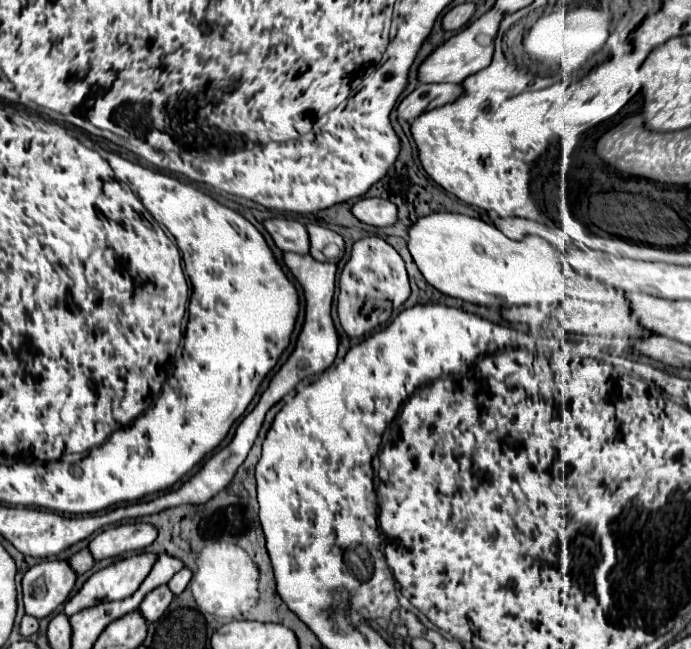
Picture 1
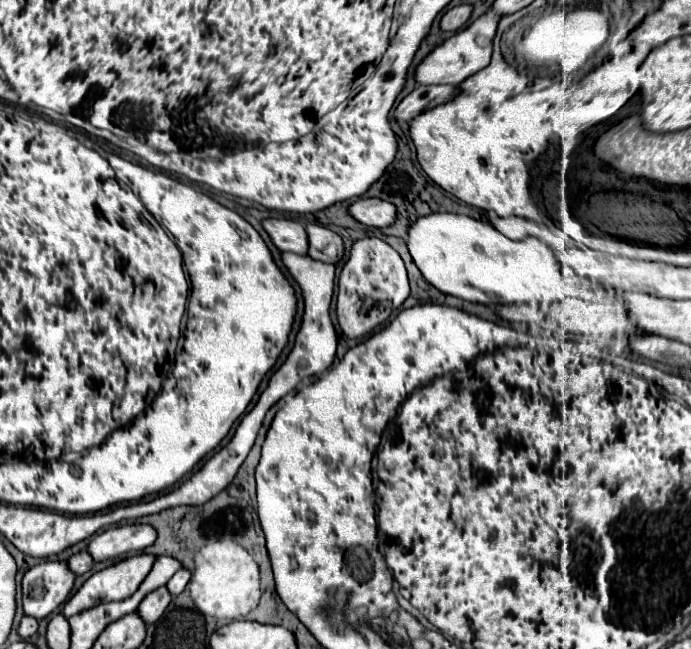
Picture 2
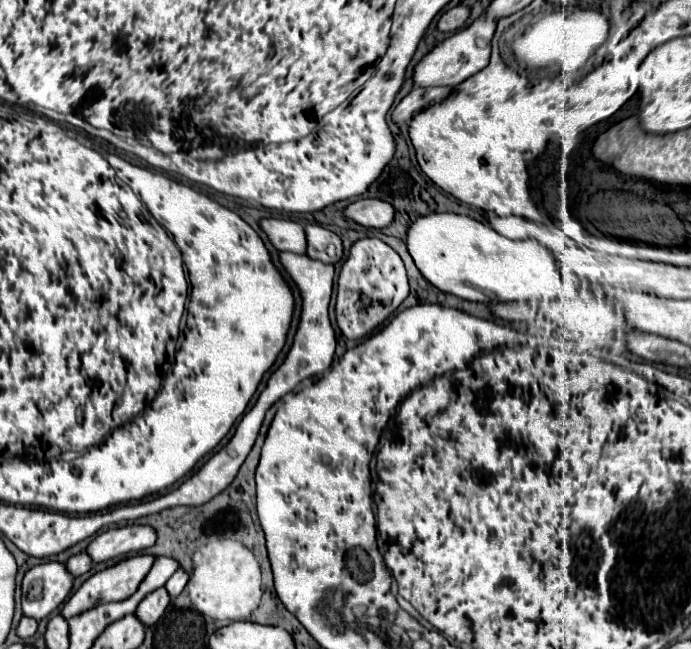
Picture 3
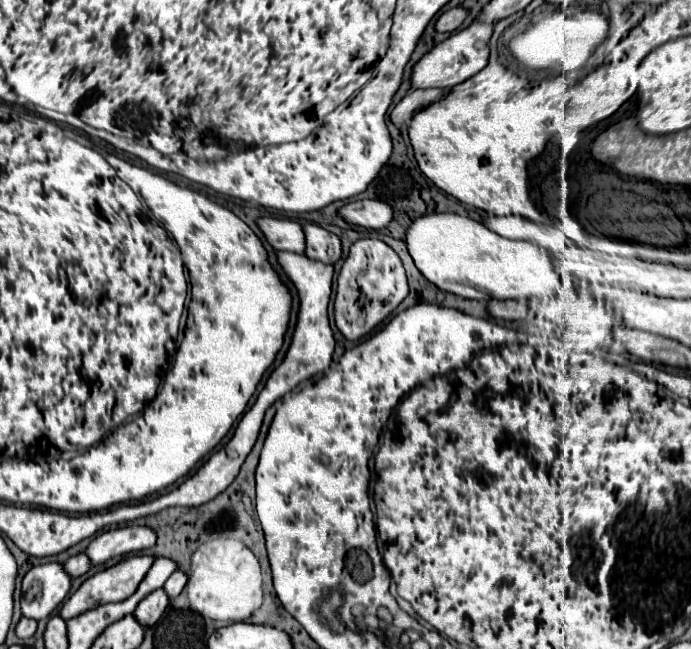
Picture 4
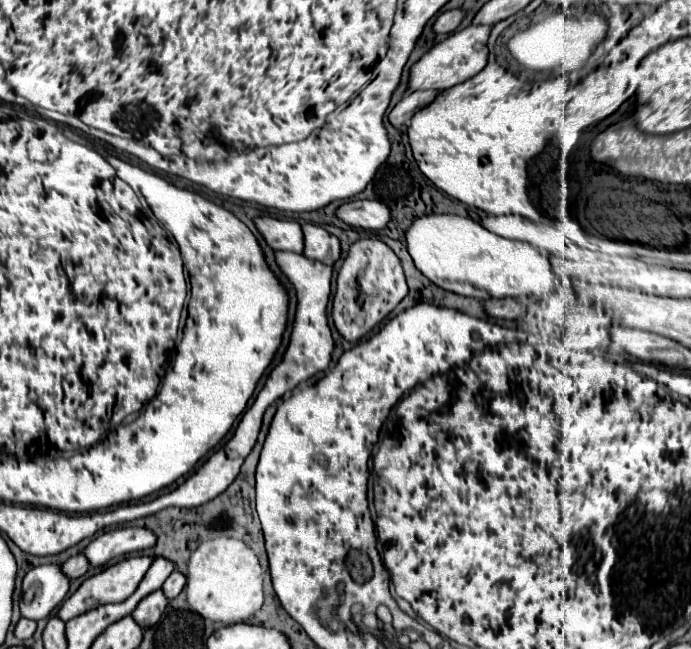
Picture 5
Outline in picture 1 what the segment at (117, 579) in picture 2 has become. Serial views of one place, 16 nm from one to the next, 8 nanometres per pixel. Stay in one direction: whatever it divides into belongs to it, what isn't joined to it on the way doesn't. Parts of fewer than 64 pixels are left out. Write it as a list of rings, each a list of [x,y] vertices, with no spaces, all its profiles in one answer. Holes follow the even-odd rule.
[[[136,554],[136,556],[128,556],[128,558],[122,558],[118,562],[114,562],[112,566],[106,566],[104,570],[98,570],[96,574],[92,574],[84,586],[68,600],[68,604],[64,606],[64,614],[66,616],[74,616],[76,612],[84,610],[84,608],[90,608],[94,604],[100,604],[100,602],[112,602],[112,600],[124,600],[128,596],[132,596],[138,586],[142,584],[142,580],[150,574],[150,568],[154,566],[156,562],[156,554]]]

